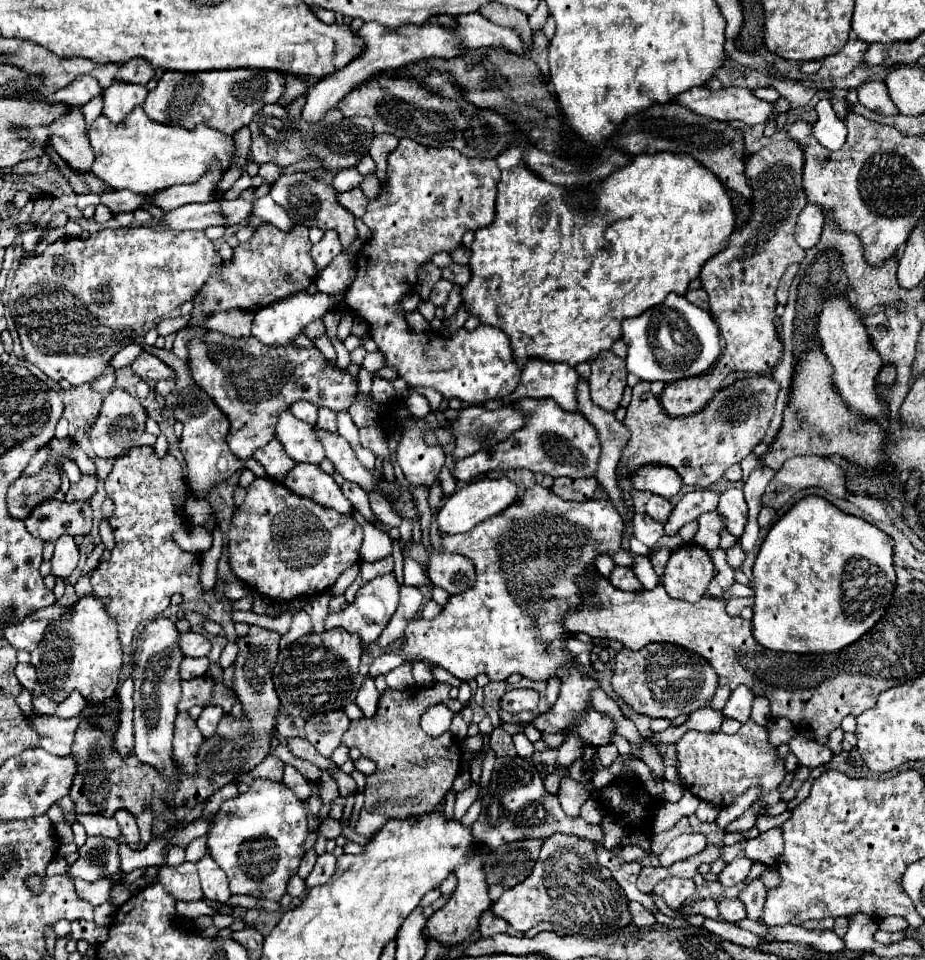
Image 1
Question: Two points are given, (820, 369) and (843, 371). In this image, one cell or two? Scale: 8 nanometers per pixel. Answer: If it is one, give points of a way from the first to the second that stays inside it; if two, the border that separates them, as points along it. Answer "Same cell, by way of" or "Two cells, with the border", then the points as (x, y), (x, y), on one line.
Two cells, with the border (819, 345), (823, 348), (823, 353), (828, 357), (832, 365), (833, 385), (837, 388), (837, 393), (840, 393), (849, 409), (854, 410)

